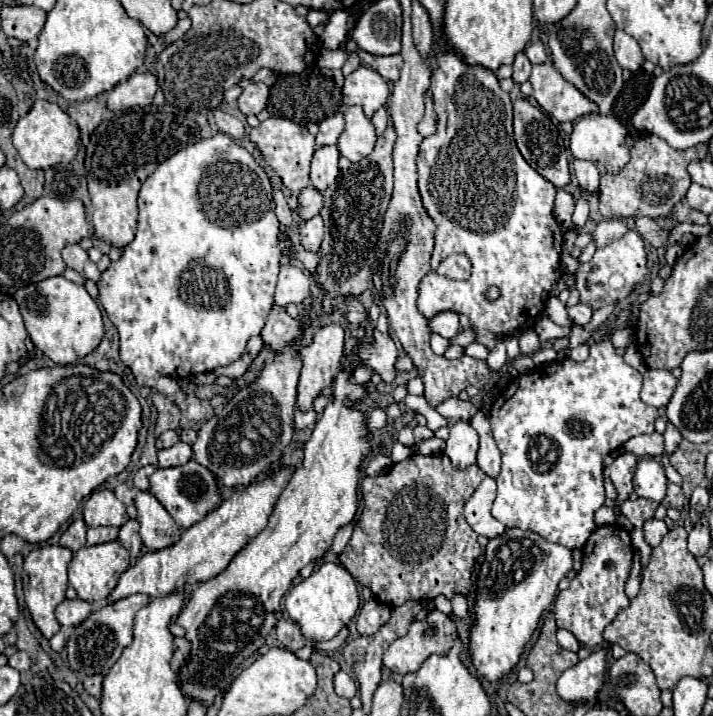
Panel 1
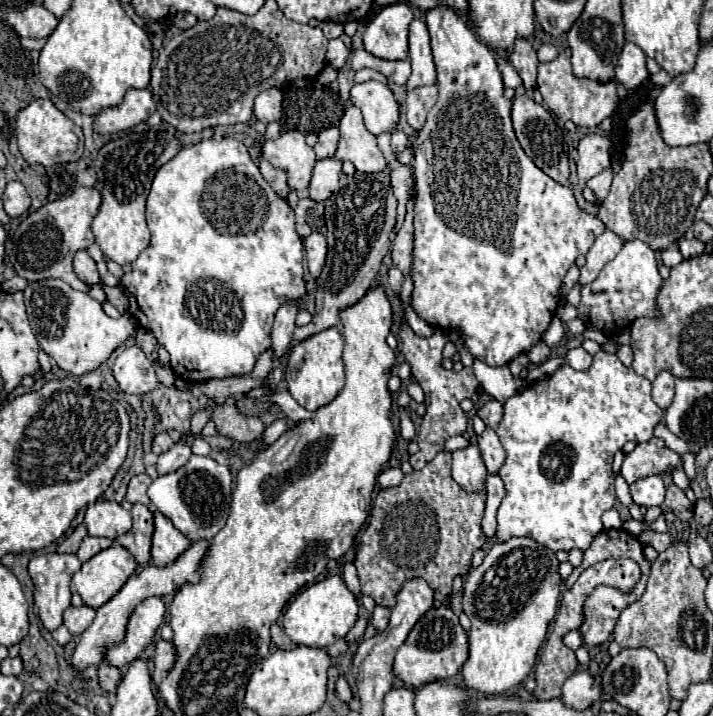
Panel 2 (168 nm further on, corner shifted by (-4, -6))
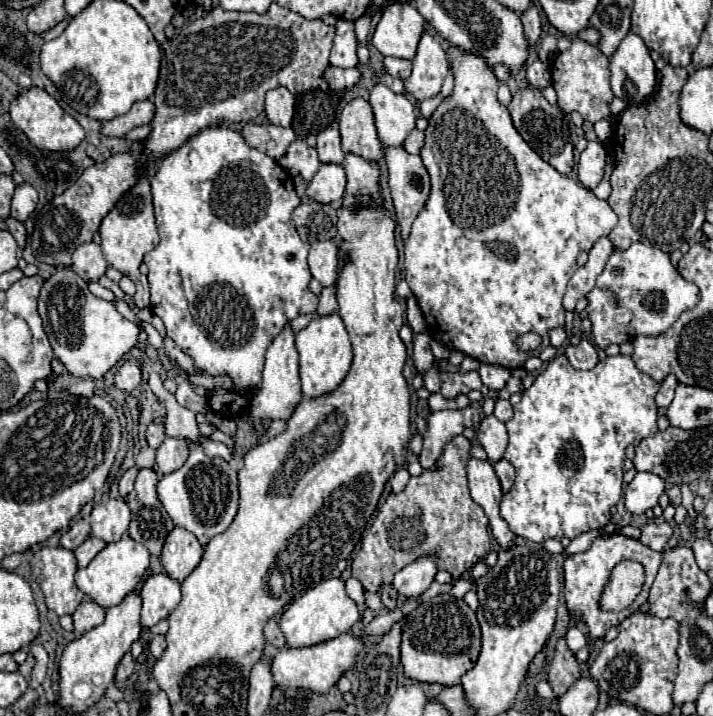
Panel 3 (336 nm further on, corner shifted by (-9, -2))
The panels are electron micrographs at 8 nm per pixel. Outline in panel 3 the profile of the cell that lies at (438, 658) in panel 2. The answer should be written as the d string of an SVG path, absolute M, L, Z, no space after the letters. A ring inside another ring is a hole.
M438 594L432 600L422 602L402 626L400 662L404 676L418 682L434 682L442 686L454 686L476 664L480 654L480 626L476 612L462 598L450 594Z

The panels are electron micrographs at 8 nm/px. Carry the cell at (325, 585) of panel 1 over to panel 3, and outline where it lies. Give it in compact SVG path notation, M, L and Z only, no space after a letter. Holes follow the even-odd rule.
M330 578L304 592L298 600L294 600L288 606L288 610L282 614L278 626L290 648L306 648L306 646L328 642L340 636L342 632L348 632L358 620L360 620L358 608L354 600L348 598L344 590L344 582L340 578Z

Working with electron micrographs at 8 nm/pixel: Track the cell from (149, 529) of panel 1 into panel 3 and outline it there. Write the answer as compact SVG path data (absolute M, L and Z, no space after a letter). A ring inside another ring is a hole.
M174 528L166 538L160 562L164 570L178 582L182 582L202 560L202 546L194 534L184 528Z

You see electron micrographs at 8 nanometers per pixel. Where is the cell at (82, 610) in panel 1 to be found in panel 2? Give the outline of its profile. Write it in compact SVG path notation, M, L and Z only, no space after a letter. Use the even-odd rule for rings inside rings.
M69 606L65 610L65 614L63 614L63 624L75 636L75 634L83 634L85 628L93 622L93 618L95 618L95 610L93 608L89 608L89 606L81 606L81 608Z

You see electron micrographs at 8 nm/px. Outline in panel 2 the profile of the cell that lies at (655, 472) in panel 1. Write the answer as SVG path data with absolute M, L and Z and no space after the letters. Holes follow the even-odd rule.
M659 474L641 478L631 484L631 496L633 496L633 502L639 506L647 506L647 508L661 506L665 498L665 482Z

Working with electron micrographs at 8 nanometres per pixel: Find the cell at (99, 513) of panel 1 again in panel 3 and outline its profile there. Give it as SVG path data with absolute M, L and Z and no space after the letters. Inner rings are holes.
M124 498L98 504L92 510L92 536L108 544L116 542L128 532L130 520L132 520L132 514Z

